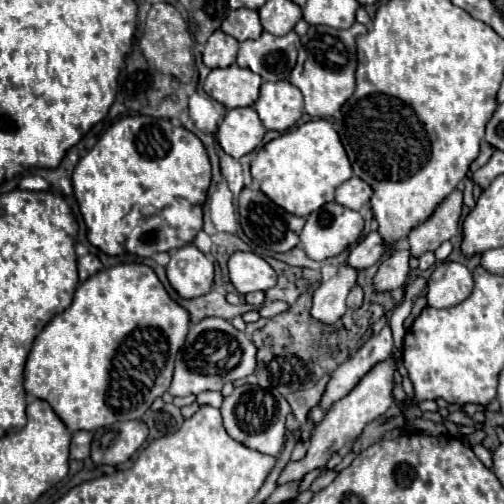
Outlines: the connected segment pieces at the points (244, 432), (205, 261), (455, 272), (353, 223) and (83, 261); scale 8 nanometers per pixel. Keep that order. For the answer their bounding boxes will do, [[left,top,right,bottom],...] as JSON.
[[221,385,291,455],[167,243,213,299],[427,263,473,307],[301,203,363,261],[79,253,101,281]]

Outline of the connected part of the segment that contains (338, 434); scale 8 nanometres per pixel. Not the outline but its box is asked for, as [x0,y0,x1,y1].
[277,359,395,485]

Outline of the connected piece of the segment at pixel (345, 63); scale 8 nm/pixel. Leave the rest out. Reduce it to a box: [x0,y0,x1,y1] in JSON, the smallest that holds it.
[291,23,367,117]

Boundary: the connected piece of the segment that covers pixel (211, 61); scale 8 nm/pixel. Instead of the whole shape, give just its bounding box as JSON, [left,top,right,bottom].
[203,29,239,69]

